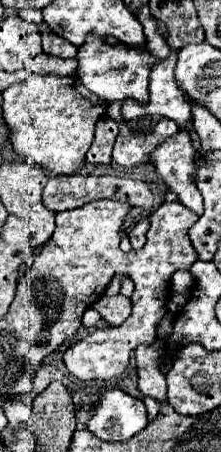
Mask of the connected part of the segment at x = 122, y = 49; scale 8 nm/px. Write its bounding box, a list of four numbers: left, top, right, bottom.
[77,35,159,103]

